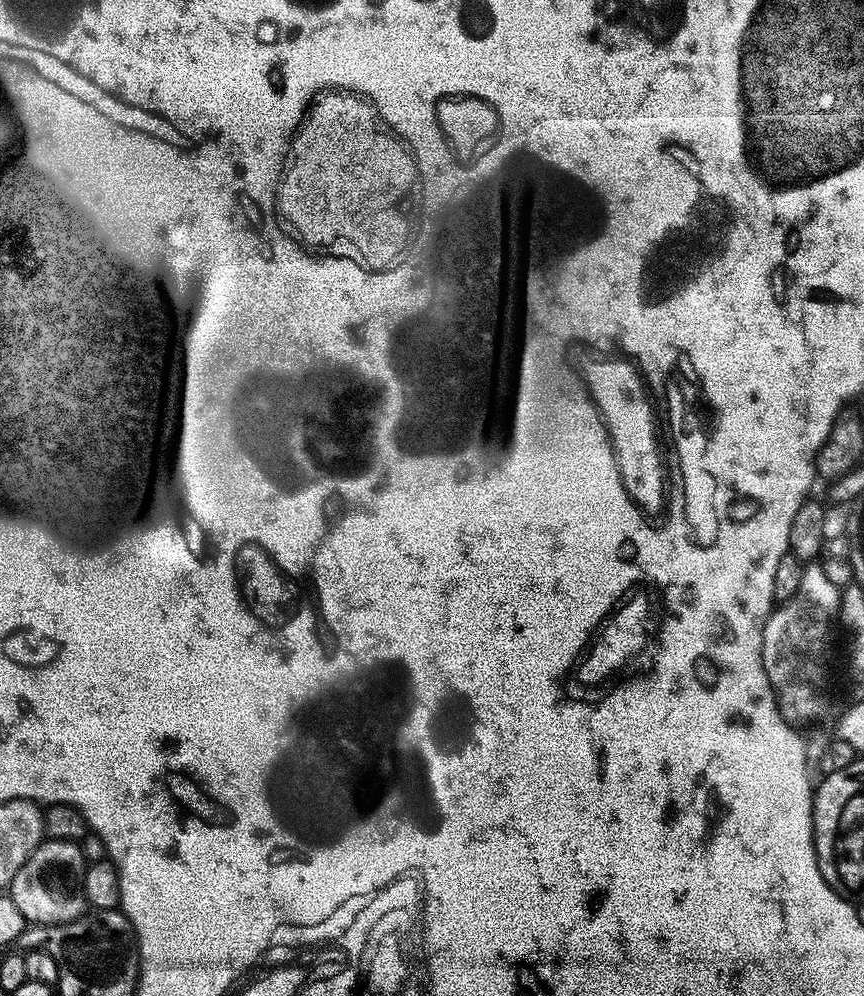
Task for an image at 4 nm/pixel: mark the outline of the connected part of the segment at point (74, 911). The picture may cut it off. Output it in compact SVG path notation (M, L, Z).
M45 839L30 854L28 861L13 876L10 895L14 906L22 910L29 925L69 924L86 912L84 869L86 861L79 843L71 840Z

